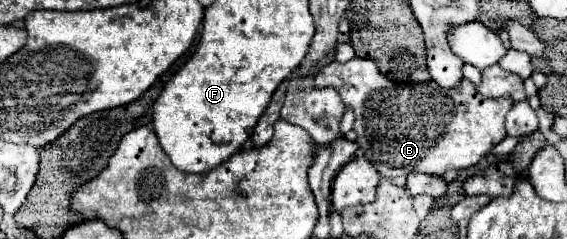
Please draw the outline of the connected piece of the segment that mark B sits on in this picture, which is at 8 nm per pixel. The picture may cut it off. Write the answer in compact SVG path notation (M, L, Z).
M353 57L347 63L331 61L315 75L315 87L333 87L345 107L355 113L353 131L357 133L357 143L365 151L365 159L371 161L383 177L409 173L443 175L451 169L467 169L505 139L505 115L513 107L511 97L481 97L467 79L463 79L457 89L443 89L435 85L435 81L397 83L371 91L351 85L349 67L369 65L375 63L361 57Z

